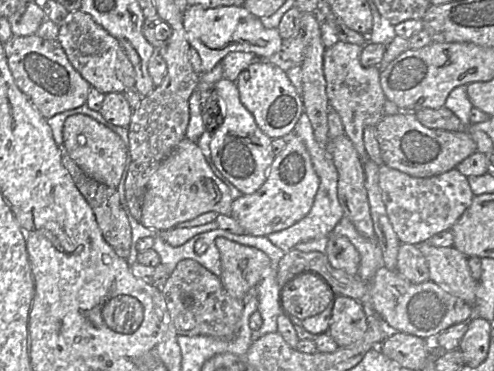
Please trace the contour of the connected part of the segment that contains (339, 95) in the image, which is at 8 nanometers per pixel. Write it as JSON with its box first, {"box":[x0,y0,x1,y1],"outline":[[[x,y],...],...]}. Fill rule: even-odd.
{"box":[323,41,385,161],"outline":[[[338,41],[326,48],[323,71],[329,105],[339,115],[345,135],[353,143],[361,161],[368,160],[363,133],[366,127],[375,127],[384,116],[385,94],[380,84],[380,67],[364,67],[360,62],[363,46]]]}

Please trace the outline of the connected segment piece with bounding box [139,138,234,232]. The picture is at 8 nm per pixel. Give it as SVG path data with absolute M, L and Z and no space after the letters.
M184 138L150 177L139 222L156 232L166 231L206 212L230 215L233 200L230 189L214 174L199 146Z

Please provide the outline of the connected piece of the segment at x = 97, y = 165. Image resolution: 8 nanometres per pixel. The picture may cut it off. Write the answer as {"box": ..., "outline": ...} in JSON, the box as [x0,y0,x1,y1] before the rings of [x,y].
{"box":[63,114,127,188],"outline":[[[73,114],[65,120],[63,126],[63,146],[86,175],[112,188],[119,185],[126,167],[127,149],[113,130],[87,115]]]}

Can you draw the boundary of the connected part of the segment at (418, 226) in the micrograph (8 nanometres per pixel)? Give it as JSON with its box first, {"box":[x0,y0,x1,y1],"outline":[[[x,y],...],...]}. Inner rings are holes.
{"box":[378,165,474,246],"outline":[[[381,165],[378,183],[390,223],[401,243],[418,246],[445,230],[450,230],[469,208],[474,198],[468,178],[456,168],[427,178],[416,178]]]}

